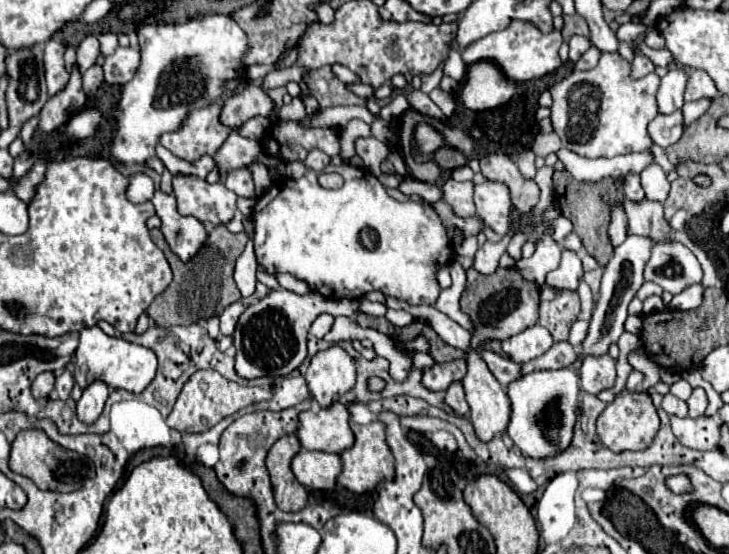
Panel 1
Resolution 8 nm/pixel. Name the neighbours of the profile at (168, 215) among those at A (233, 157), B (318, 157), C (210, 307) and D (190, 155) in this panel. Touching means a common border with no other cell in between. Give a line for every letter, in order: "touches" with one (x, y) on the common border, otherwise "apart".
A: apart
B: apart
C: touches (176, 253)
D: apart

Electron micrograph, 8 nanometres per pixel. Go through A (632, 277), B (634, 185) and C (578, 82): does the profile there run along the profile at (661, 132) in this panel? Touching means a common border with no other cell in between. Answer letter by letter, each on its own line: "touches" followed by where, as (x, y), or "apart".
A: apart
B: apart
C: touches (647, 128)

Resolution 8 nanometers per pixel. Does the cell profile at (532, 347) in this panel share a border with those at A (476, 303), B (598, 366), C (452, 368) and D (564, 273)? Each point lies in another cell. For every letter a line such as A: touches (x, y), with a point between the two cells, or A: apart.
A: touches (518, 333)
B: apart
C: apart
D: apart

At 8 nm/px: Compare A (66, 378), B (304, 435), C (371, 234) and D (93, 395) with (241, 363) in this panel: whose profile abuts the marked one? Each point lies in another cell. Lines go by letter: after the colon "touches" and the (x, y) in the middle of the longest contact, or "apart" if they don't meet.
A: apart
B: apart
C: touches (332, 297)
D: apart

